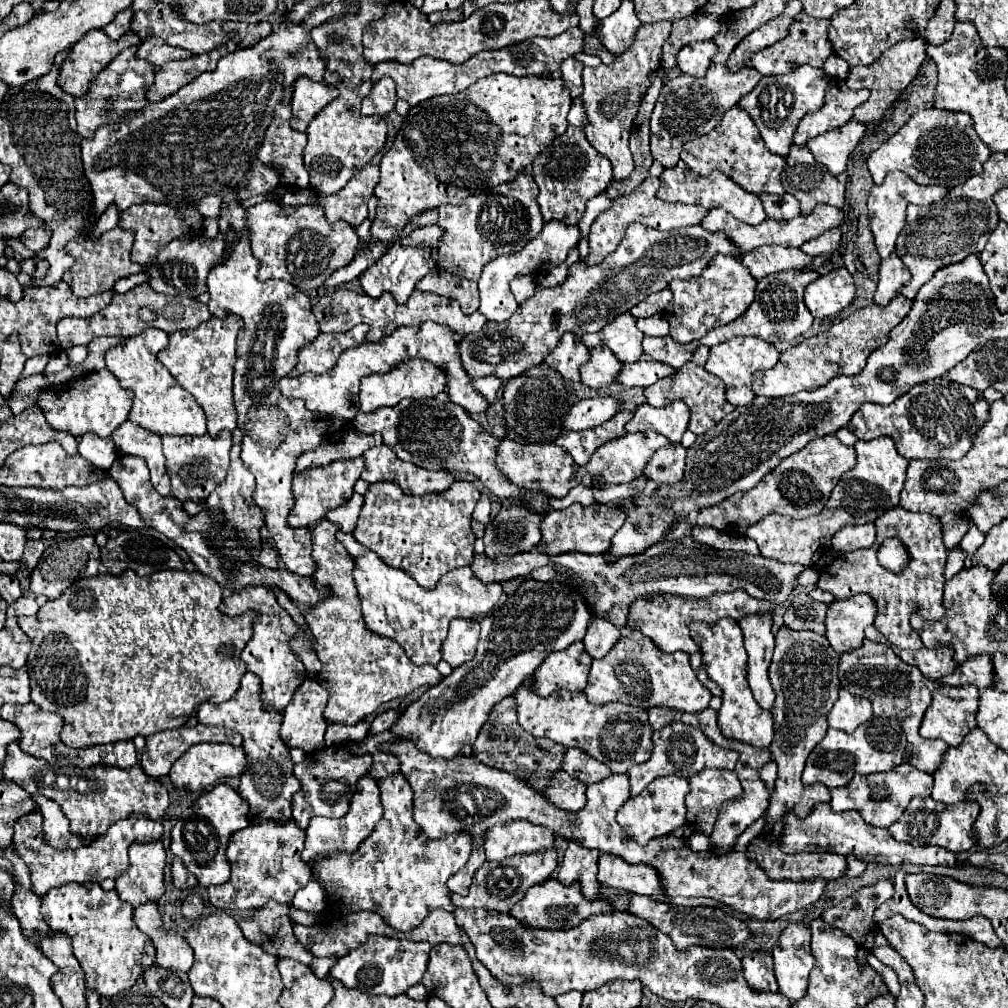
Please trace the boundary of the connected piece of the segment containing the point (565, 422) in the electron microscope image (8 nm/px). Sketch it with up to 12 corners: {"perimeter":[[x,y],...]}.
{"perimeter":[[580,400],[562,418],[562,432],[596,428],[618,412],[620,402]]}

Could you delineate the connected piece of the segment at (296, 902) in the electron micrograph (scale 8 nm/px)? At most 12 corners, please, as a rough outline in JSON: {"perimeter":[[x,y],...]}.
{"perimeter":[[316,880],[300,888],[294,908],[320,912],[326,892]]}

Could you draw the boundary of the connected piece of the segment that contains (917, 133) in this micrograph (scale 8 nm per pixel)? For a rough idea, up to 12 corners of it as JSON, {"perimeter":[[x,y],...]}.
{"perimeter":[[916,112],[868,158],[874,184],[900,170],[956,186],[992,150],[970,114]]}

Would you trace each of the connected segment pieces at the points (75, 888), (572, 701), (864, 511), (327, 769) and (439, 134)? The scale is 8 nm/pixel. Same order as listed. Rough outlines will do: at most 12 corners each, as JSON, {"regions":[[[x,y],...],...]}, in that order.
{"regions":[[[98,882],[42,900],[86,988],[110,998],[154,964],[132,908]],[[584,692],[512,694],[534,738],[582,748],[612,772],[652,752],[644,708]],[[858,440],[818,516],[746,530],[764,558],[814,566],[840,528],[898,506],[908,460]],[[326,746],[294,764],[292,818],[348,812],[370,754]],[[560,78],[412,106],[370,236],[512,182],[566,132]]]}

